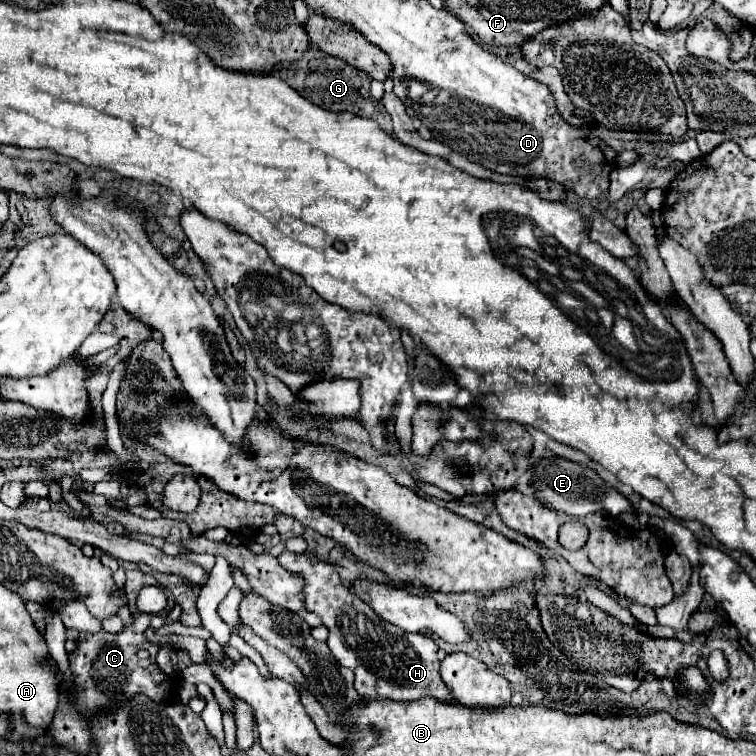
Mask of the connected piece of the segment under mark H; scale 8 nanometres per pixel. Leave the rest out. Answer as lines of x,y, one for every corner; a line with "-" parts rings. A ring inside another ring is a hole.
284,551
278,557
282,567
292,573
300,573
306,581
306,609
320,615
322,623
330,629
328,647
340,665
352,669
356,675
356,691
362,699
394,699
416,701
422,697
436,697
452,703
454,697
442,683
438,673
438,645
434,639
406,633
396,625
382,621
370,605
366,605
354,591
350,591
338,577
336,569
324,561
318,561
310,551
293,553

